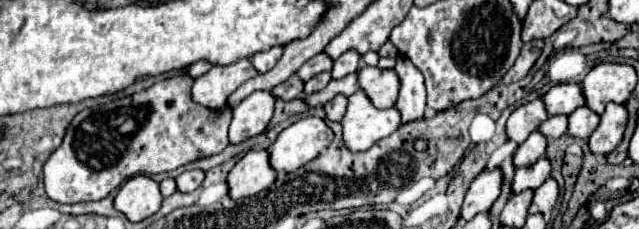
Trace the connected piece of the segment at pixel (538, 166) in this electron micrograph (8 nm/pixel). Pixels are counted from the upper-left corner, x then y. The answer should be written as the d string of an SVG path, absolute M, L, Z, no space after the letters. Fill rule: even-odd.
M540 158L536 164L528 166L528 168L516 168L516 176L512 182L512 192L520 194L524 190L534 190L538 186L544 184L544 180L550 176L550 160L548 158Z

